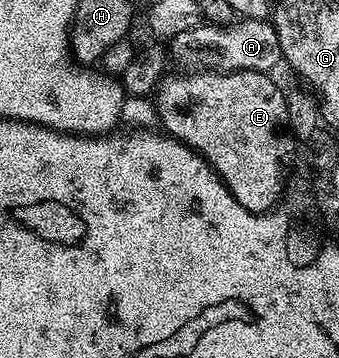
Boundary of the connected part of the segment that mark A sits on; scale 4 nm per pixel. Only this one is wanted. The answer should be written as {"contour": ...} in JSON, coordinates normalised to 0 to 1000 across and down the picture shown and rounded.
{"contour":[[[708,50],[658,73],[596,61],[581,78],[537,84],[537,95],[507,103],[501,115],[501,168],[510,182],[519,176],[531,187],[522,193],[531,196],[596,201],[749,196],[752,201],[799,204],[802,187],[814,176],[823,182],[832,159],[820,95],[805,67],[788,53]]]}

